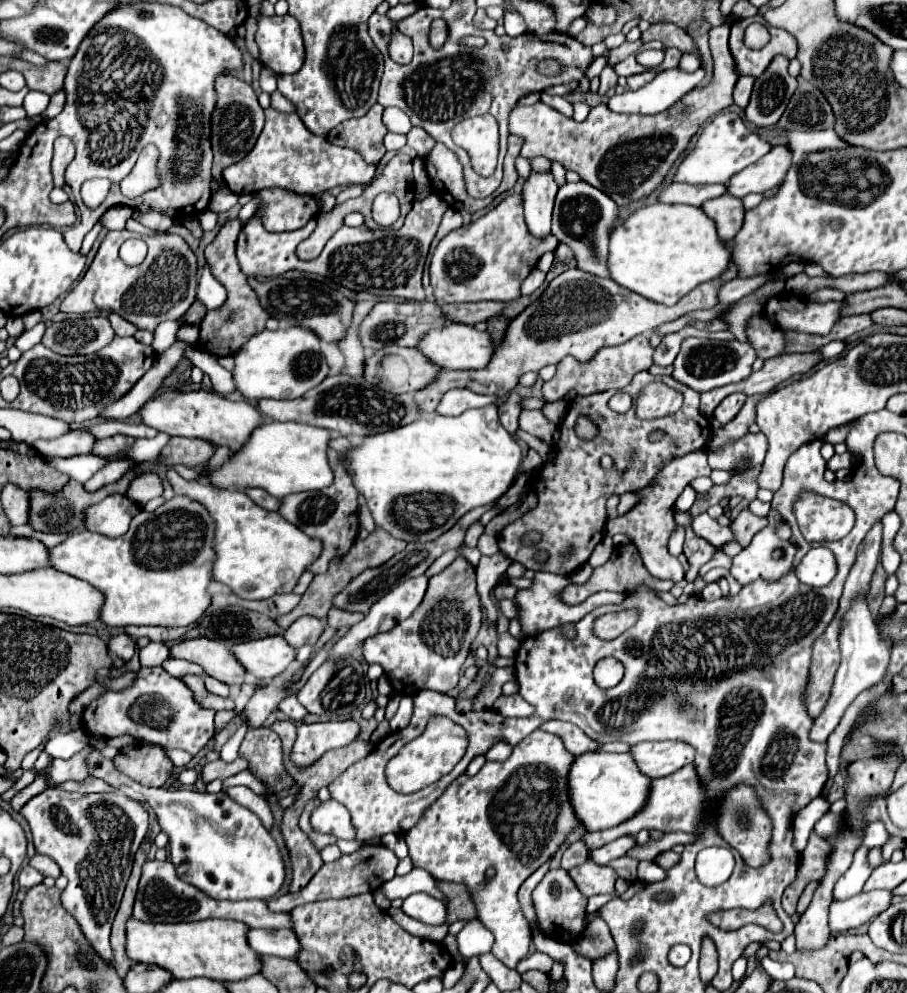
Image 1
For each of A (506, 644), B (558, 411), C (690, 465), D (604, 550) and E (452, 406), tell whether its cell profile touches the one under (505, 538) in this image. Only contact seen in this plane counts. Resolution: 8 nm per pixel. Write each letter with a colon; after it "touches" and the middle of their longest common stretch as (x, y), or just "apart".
A: apart
B: touches (565, 413)
C: touches (667, 464)
D: touches (594, 547)
E: apart

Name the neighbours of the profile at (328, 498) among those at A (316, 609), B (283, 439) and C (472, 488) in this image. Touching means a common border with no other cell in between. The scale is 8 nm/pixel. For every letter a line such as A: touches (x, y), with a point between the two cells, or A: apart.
A: touches (337, 557)
B: touches (321, 488)
C: touches (349, 475)

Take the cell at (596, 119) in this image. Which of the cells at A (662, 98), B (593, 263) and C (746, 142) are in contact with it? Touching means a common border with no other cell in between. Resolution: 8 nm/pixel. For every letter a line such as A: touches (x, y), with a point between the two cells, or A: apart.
A: touches (648, 114)
B: touches (601, 191)
C: touches (712, 117)

